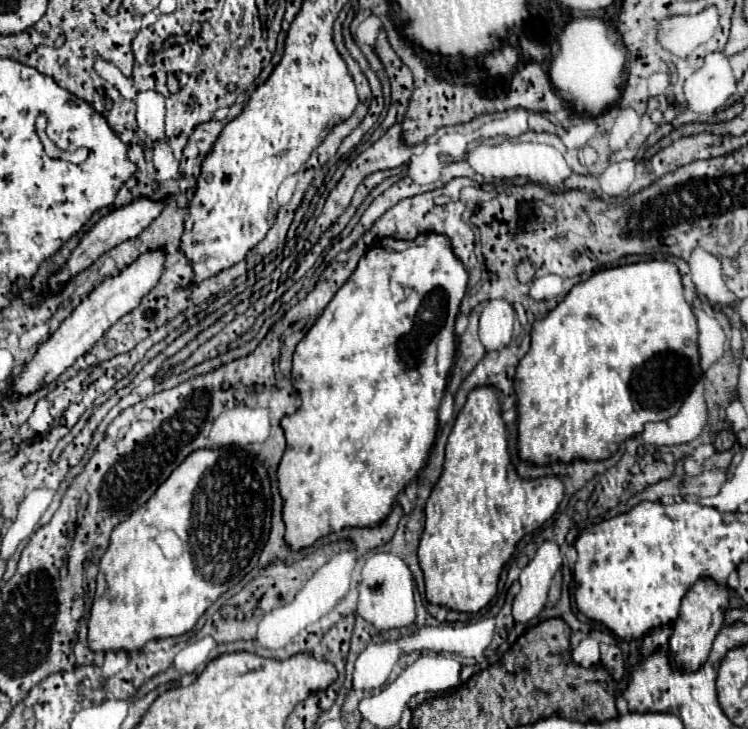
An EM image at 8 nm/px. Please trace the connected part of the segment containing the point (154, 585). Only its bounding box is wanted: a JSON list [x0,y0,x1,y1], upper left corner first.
[89,446,271,652]

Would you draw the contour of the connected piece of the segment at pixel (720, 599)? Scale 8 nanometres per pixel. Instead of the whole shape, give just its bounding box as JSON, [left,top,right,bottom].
[669,578,729,668]

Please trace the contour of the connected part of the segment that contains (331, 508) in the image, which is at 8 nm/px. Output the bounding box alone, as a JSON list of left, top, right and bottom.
[279,232,469,550]

